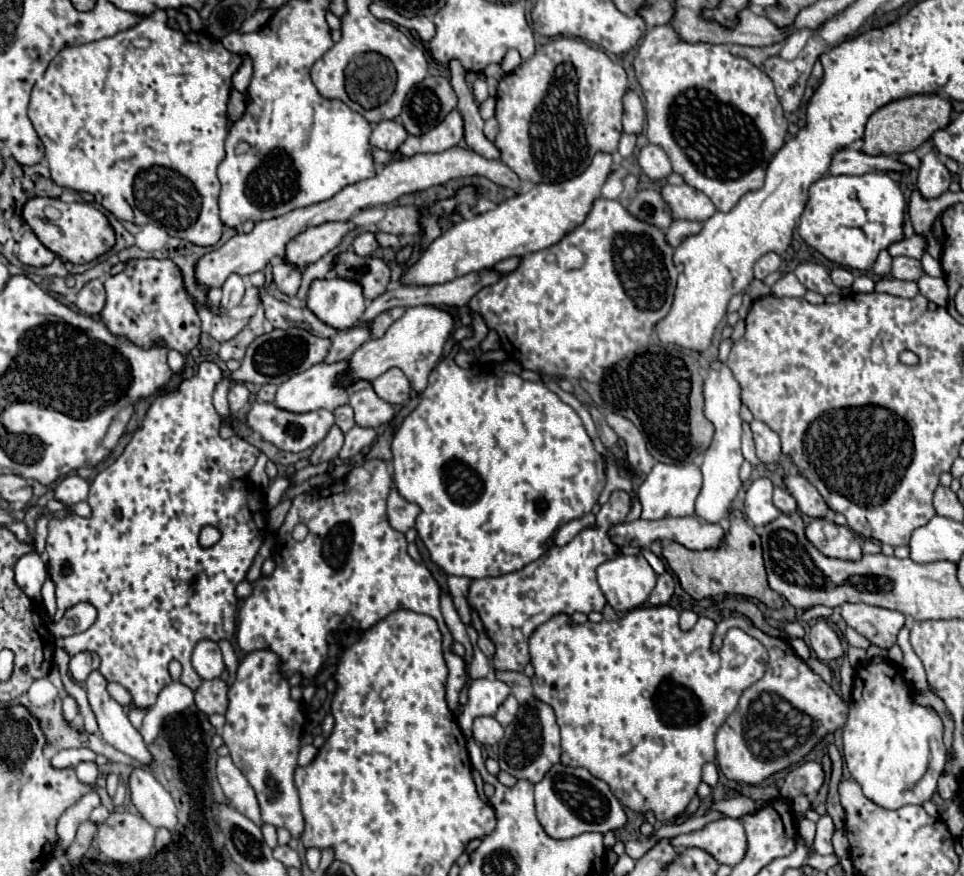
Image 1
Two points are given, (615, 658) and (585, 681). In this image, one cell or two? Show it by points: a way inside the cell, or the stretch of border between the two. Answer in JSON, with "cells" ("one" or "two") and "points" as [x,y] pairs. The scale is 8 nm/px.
{"cells":"one","points":[[577,662]]}

